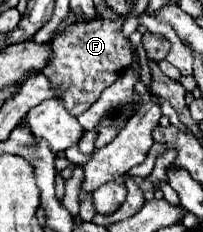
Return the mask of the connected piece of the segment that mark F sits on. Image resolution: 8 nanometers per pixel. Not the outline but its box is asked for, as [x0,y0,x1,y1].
[42,18,134,116]

